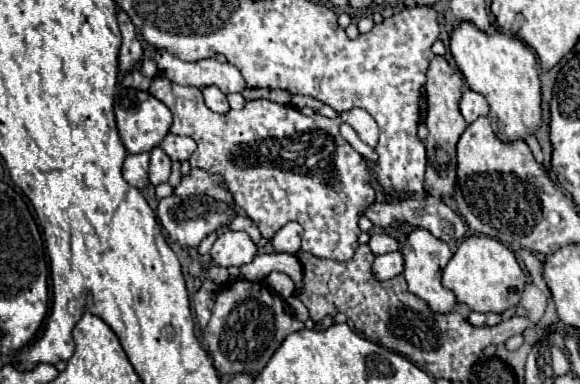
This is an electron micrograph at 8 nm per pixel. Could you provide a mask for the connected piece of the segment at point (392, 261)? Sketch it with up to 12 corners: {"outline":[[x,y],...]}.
{"outline":[[399,251],[379,255],[373,275],[381,281],[403,273]]}

